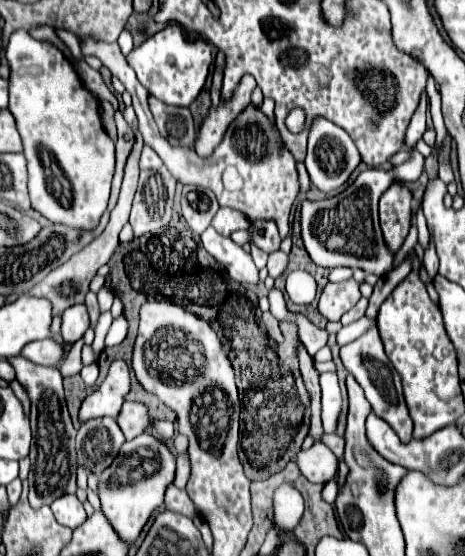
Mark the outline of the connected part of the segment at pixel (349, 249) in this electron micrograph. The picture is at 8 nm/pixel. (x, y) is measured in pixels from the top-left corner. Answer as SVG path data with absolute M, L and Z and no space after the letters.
M412 151L412 159L398 165L392 171L379 168L362 171L358 179L344 191L326 201L302 201L302 241L312 257L312 261L320 267L350 267L362 269L366 273L374 273L378 277L390 273L394 269L394 253L384 245L384 237L379 223L378 202L382 193L392 183L407 183L419 179L423 171L425 158Z

